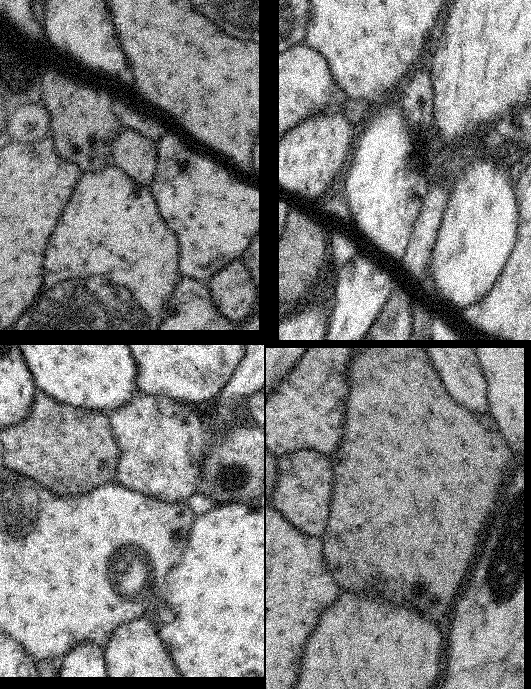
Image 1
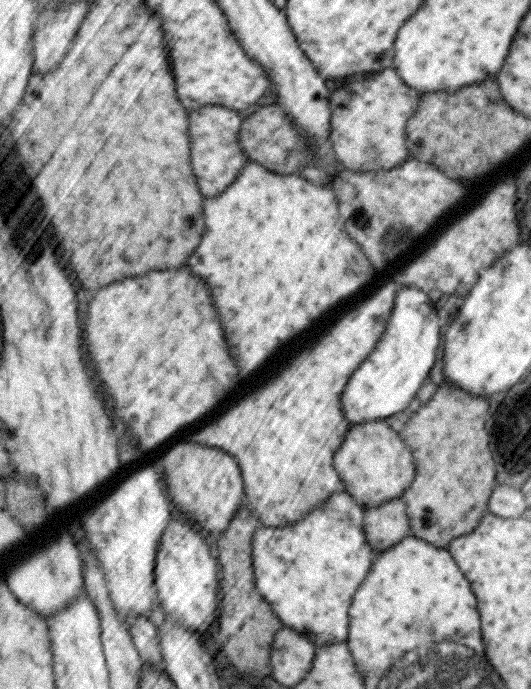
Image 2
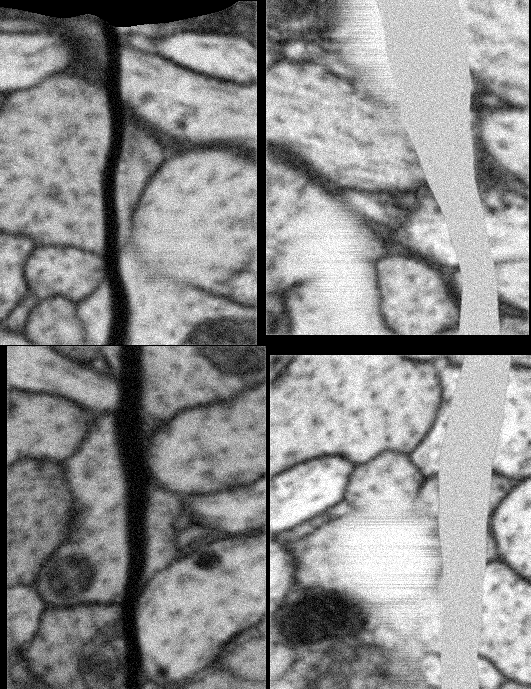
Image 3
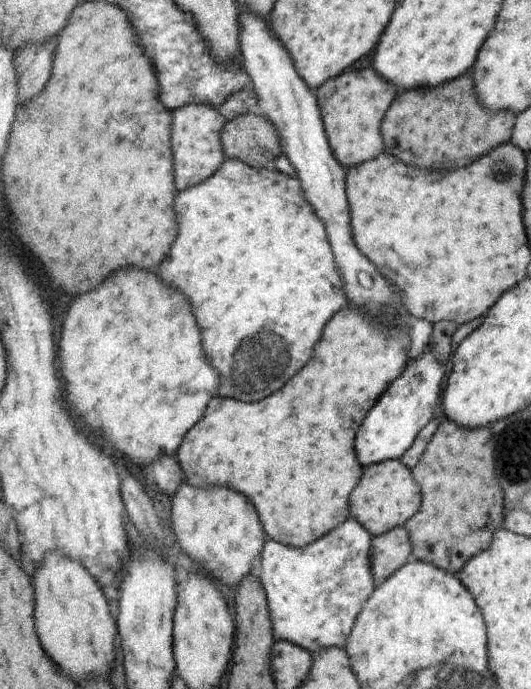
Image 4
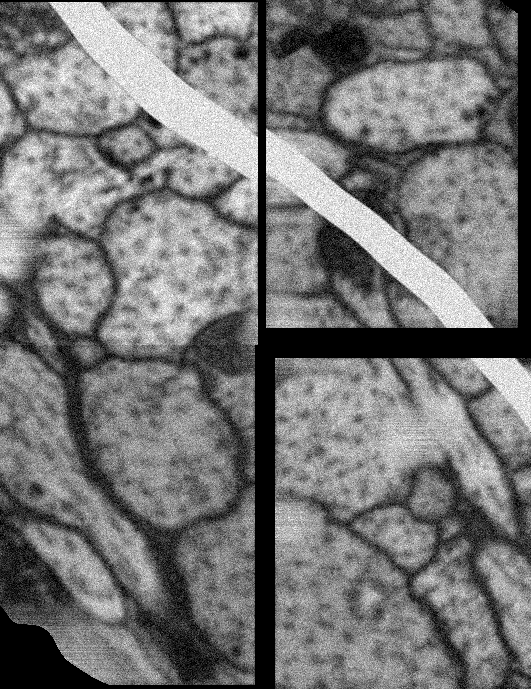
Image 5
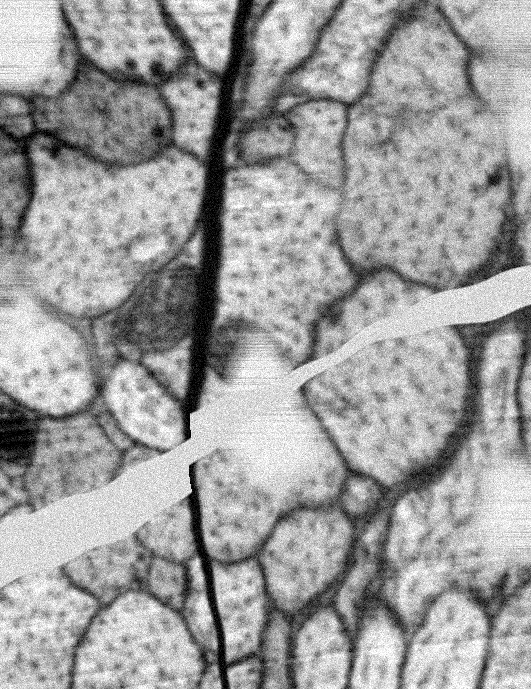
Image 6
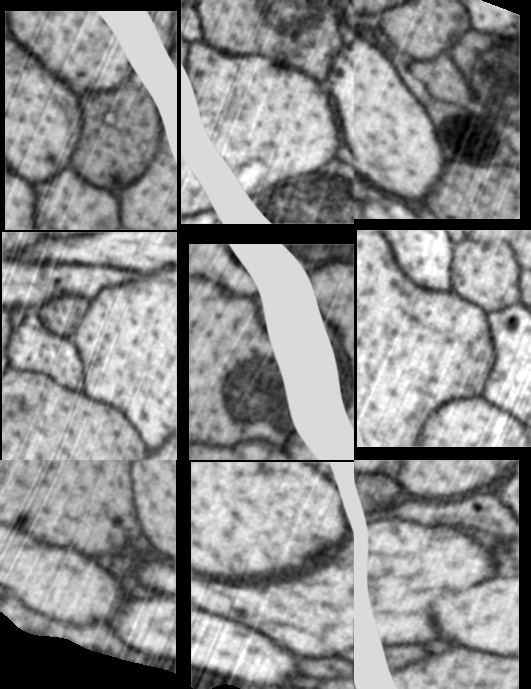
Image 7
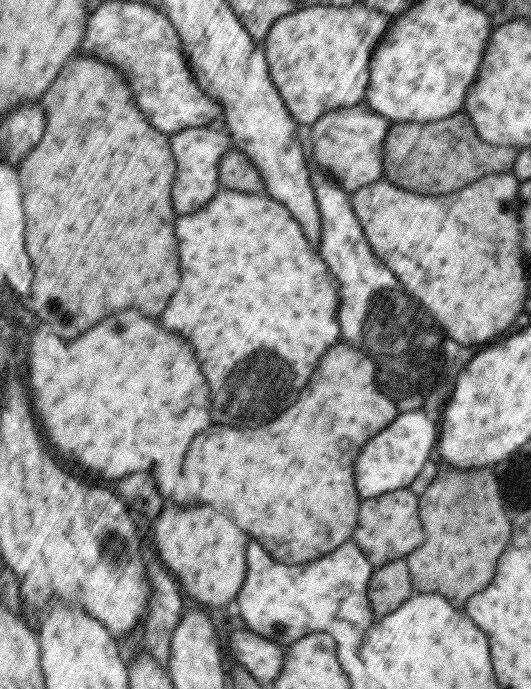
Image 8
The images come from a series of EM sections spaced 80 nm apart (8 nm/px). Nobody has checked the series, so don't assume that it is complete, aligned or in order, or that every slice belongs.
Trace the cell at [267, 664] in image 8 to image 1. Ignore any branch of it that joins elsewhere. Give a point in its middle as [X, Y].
[232, 289]

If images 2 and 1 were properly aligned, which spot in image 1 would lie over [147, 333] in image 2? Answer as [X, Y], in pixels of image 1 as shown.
[386, 670]

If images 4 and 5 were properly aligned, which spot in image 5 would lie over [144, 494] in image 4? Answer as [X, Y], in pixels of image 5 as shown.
[65, 356]

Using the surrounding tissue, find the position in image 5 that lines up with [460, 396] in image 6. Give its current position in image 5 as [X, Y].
[108, 486]

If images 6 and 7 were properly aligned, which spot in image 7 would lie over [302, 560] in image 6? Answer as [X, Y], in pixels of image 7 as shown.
[467, 436]

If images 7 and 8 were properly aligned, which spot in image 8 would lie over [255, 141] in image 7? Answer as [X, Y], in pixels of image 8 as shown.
[447, 265]

